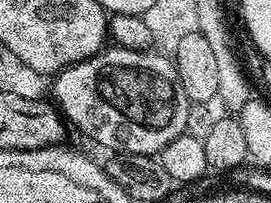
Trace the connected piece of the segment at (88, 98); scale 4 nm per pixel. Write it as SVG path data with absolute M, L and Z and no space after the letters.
M115 45L105 46L94 57L56 72L51 80L51 98L71 126L73 123L86 138L105 147L108 153L159 156L162 149L169 147L178 136L187 132L190 104L186 89L182 89L182 81L178 81L175 62L169 56L167 59L166 56L155 55L154 52L152 49L135 51Z

